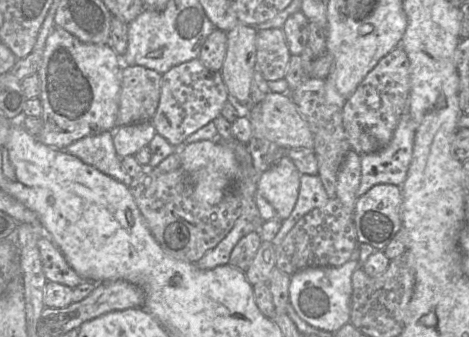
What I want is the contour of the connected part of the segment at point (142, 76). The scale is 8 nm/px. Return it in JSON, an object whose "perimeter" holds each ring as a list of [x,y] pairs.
{"perimeter":[[[124,66],[116,126],[151,122],[159,105],[162,75],[144,66]]]}

